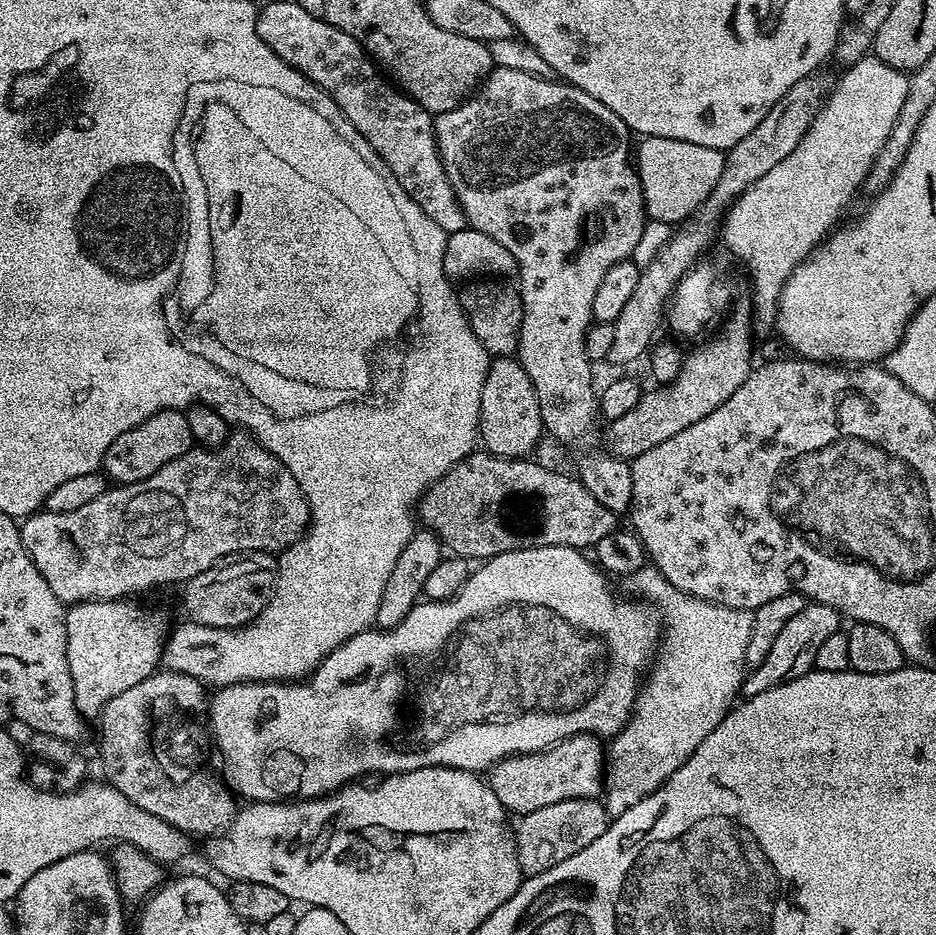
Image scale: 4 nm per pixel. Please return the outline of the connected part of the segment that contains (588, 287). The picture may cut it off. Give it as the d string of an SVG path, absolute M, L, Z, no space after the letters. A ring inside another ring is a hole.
M493 67L484 83L462 101L454 110L446 110L441 116L435 117L436 145L442 158L442 166L446 170L446 178L450 178L450 186L462 206L464 216L468 220L468 227L482 231L494 238L500 245L506 246L517 262L516 272L520 276L518 291L522 298L522 326L520 327L520 347L518 359L520 365L530 374L530 382L536 391L540 403L540 417L544 423L544 432L554 439L568 444L571 440L580 440L592 432L592 427L598 421L598 388L592 385L593 361L586 354L586 334L592 327L592 307L594 294L598 294L598 286L602 286L602 278L606 278L606 270L618 262L629 259L632 251L641 237L646 221L644 211L644 191L640 185L640 176L636 172L634 163L634 136L610 110L610 106L602 106L598 98L586 94L573 84L561 82L556 78L545 78L526 74L522 70L508 70Z

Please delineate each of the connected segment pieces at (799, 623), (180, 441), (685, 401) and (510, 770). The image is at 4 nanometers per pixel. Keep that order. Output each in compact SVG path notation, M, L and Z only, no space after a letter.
M805 603L804 608L798 610L798 614L794 614L794 618L790 618L790 622L786 622L786 627L778 633L778 638L774 638L774 650L770 650L770 654L766 654L766 662L755 665L754 670L745 675L742 685L743 695L745 697L757 696L774 686L782 686L782 682L790 682L794 678L813 671L816 666L814 654L818 654L818 646L822 646L822 642L826 642L826 638L830 638L830 634L841 631L842 624L840 623L842 623L842 617L838 610L825 604Z
M163 408L158 414L146 418L146 422L126 430L126 434L121 434L119 438L114 438L114 442L110 442L110 450L106 450L104 455L102 472L117 485L133 484L150 478L150 474L162 470L166 462L174 462L174 458L186 454L193 447L187 415L174 408Z
M747 303L735 308L736 305L727 319L703 341L705 344L701 348L685 355L682 370L678 370L678 378L674 378L672 384L653 387L653 392L645 391L634 410L622 414L622 418L607 421L603 447L611 455L629 462L636 460L646 454L646 450L674 438L674 434L682 434L686 426L702 422L706 414L718 410L718 406L722 406L722 402L746 382L754 367L752 317Z
M587 732L566 738L541 752L499 760L487 773L486 783L498 794L498 802L502 802L505 810L523 814L542 810L542 806L554 806L554 802L597 799L604 791L605 763L606 748L601 737Z

